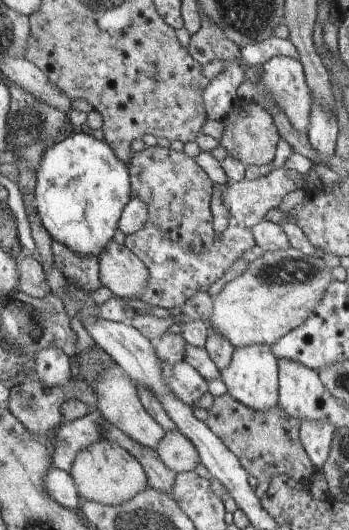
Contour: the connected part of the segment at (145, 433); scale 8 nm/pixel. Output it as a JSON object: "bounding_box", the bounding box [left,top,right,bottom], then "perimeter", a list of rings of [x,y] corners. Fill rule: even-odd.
{"bounding_box":[94,363,165,451],"perimeter":[[[116,363],[103,373],[103,377],[97,382],[94,391],[98,394],[98,409],[103,416],[117,427],[124,435],[130,436],[135,442],[156,451],[161,439],[165,436],[165,429],[144,409],[139,400],[135,385],[127,377],[118,377],[112,370],[116,368]]]}

